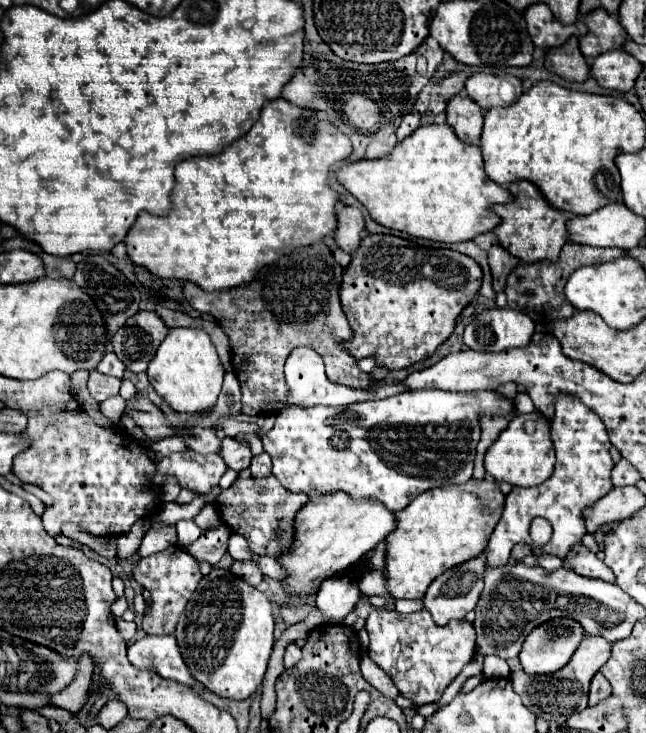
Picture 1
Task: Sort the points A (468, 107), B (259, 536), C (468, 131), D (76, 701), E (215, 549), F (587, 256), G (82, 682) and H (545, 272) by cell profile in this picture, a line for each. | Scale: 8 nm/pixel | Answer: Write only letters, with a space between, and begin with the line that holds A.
A C
B
D G
E
F H

